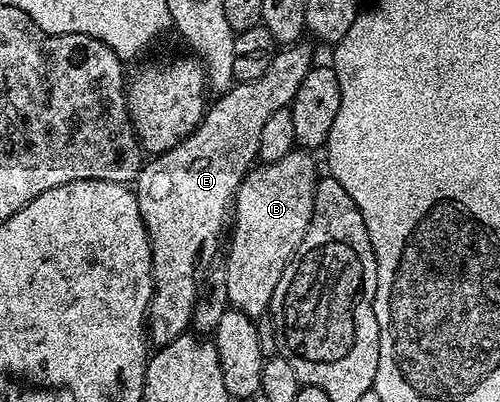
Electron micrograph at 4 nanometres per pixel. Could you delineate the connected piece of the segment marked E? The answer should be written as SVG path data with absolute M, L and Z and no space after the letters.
M299 41L283 46L281 49L275 50L272 65L268 65L268 70L264 73L264 77L256 77L256 81L248 81L247 83L235 82L229 91L223 91L217 96L218 99L209 104L205 115L202 116L202 122L198 124L198 128L190 134L186 139L180 140L172 149L168 149L164 153L153 156L149 161L143 162L142 171L138 174L136 180L136 194L138 196L138 204L140 205L140 217L144 221L144 229L150 238L150 248L152 249L152 273L154 274L154 292L152 293L152 301L150 302L150 314L146 317L146 333L149 342L155 348L168 345L172 341L176 341L176 337L187 334L188 328L191 326L195 307L200 303L200 293L198 297L198 258L202 255L202 250L209 243L214 243L218 239L218 234L222 230L227 230L228 216L232 211L234 195L238 192L238 186L242 183L242 178L249 173L250 168L255 166L258 159L258 150L260 149L260 133L264 129L264 124L268 122L268 117L272 117L272 113L276 113L281 107L289 107L296 97L296 89L300 89L300 81L304 81L304 77L308 77L311 67L315 66L314 51L306 44L306 41Z

